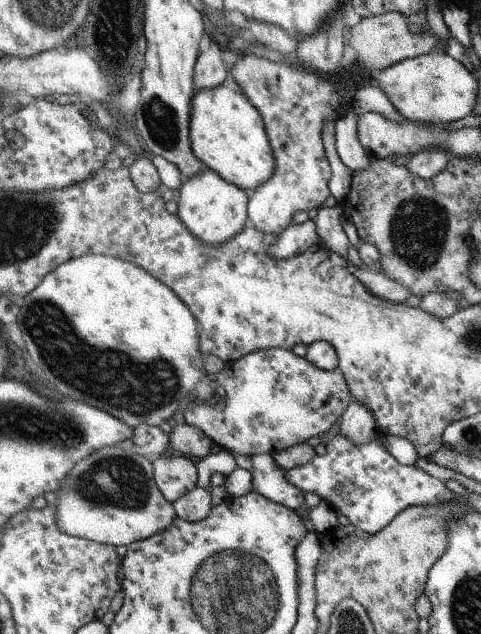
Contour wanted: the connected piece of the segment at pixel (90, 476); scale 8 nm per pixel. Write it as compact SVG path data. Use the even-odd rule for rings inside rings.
M131 439L115 446L107 446L84 458L68 474L64 484L56 493L60 494L54 504L58 527L74 537L89 539L104 545L128 547L167 531L177 518L175 507L164 497L156 485L154 461L140 455L134 449Z

